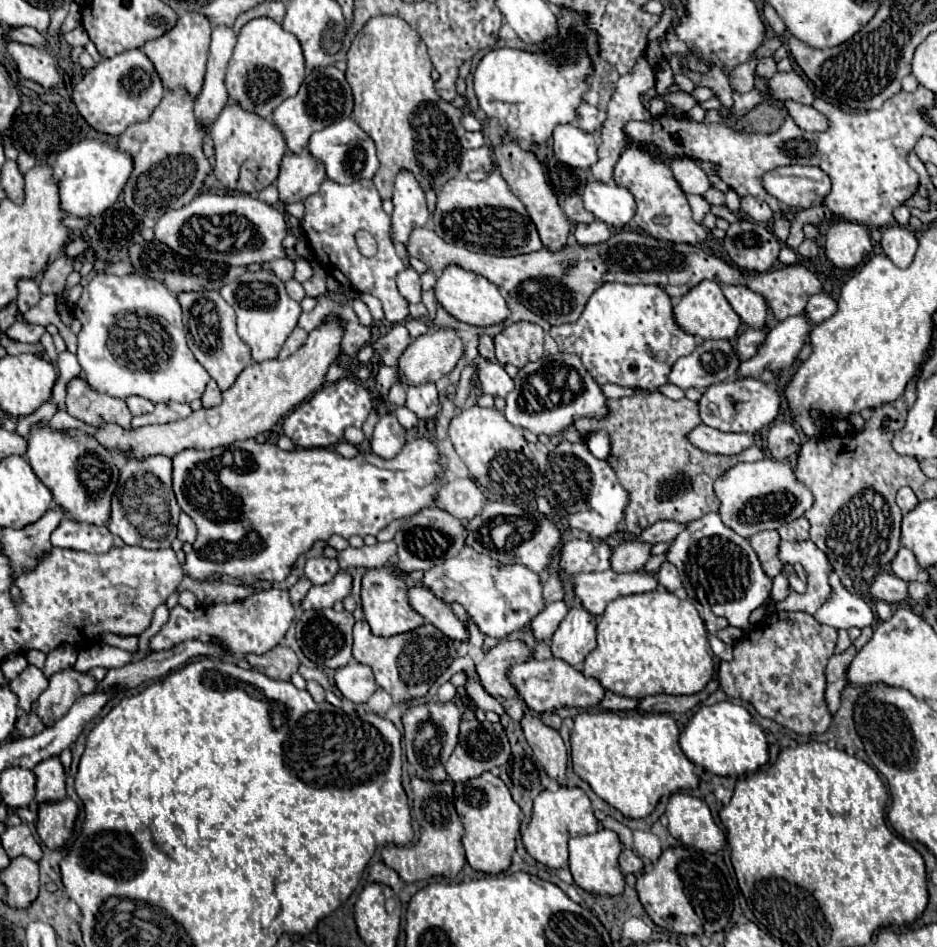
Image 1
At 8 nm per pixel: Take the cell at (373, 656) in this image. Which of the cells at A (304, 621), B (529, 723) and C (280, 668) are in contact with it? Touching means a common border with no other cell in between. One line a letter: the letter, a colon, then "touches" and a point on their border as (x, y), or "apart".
A: touches (353, 640)
B: apart
C: apart

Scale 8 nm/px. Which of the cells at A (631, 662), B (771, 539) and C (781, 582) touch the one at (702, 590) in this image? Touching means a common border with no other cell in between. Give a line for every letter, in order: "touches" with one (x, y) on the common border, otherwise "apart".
A: touches (694, 602)
B: touches (759, 560)
C: touches (770, 590)

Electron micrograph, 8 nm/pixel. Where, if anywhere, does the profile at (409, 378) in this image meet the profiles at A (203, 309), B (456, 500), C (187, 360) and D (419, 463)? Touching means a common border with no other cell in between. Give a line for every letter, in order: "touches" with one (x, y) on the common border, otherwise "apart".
A: apart
B: apart
C: apart
D: apart

